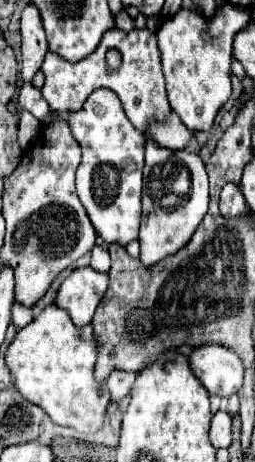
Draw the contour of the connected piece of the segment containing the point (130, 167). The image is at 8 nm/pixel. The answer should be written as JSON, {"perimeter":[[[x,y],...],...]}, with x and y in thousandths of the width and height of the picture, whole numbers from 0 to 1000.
{"perimeter":[[[376,193],[337,214],[322,236],[282,245],[267,266],[275,266],[275,279],[298,297],[298,305],[322,318],[322,353],[298,370],[306,426],[322,435],[322,444],[337,448],[376,504],[416,526],[471,526],[494,535],[510,522],[541,517],[541,491],[549,491],[549,470],[557,470],[549,422],[557,422],[557,361],[565,361],[573,297],[518,275],[502,253],[486,249],[486,232],[478,232],[471,214],[455,214],[455,201],[424,197],[424,193]]]}

